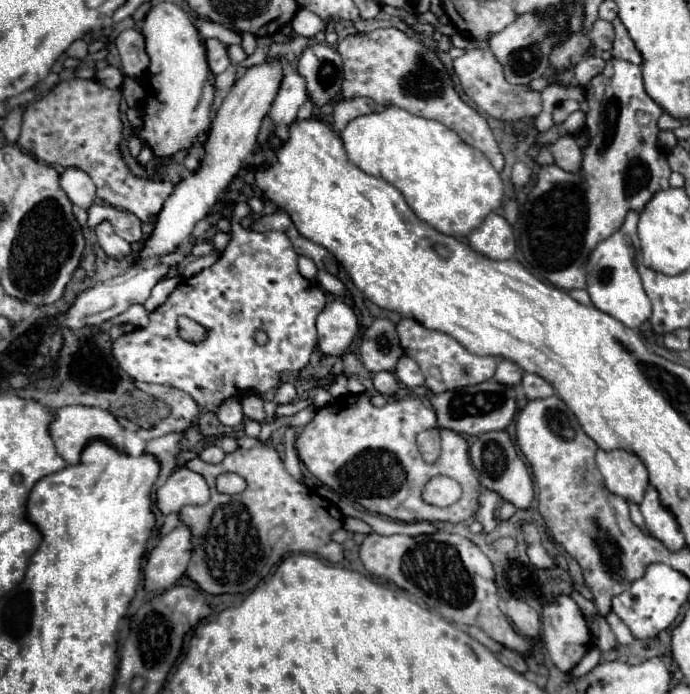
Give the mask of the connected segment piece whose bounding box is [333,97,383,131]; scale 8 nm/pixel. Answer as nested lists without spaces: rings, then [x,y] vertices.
[[[341,97],[333,105],[333,125],[341,131],[351,119],[355,119],[359,115],[367,115],[371,111],[381,111],[381,109],[383,107],[377,105],[375,101],[371,101],[369,97],[353,97],[353,99]]]

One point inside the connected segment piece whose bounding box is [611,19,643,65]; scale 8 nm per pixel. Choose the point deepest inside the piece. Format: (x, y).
(623, 47)

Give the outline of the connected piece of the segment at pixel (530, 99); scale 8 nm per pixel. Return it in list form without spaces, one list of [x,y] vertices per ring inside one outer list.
[[[469,49],[463,57],[453,61],[463,91],[473,99],[479,111],[501,119],[501,121],[523,121],[535,119],[541,113],[541,93],[529,85],[511,85],[503,75],[503,65],[491,53],[491,49]]]

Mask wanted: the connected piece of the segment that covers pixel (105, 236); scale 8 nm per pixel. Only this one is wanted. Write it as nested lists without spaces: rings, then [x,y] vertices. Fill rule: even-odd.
[[[103,221],[103,223],[99,223],[99,225],[95,227],[95,235],[97,235],[99,245],[103,247],[103,251],[105,251],[107,255],[115,257],[115,259],[125,257],[125,255],[131,251],[129,243],[127,243],[125,239],[121,239],[107,221]]]

